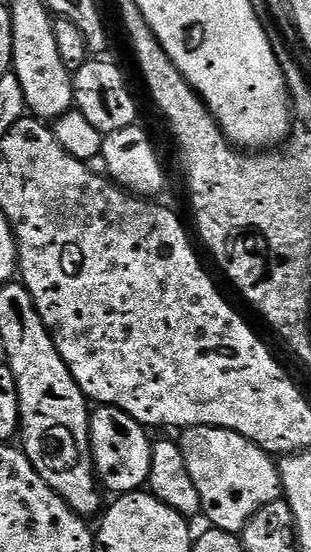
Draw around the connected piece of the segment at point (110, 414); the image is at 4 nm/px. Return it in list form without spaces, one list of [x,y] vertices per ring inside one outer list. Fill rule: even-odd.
[[[97,406],[91,412],[90,445],[93,447],[95,473],[103,488],[114,495],[141,490],[149,480],[151,471],[151,438],[145,426],[119,408]]]

